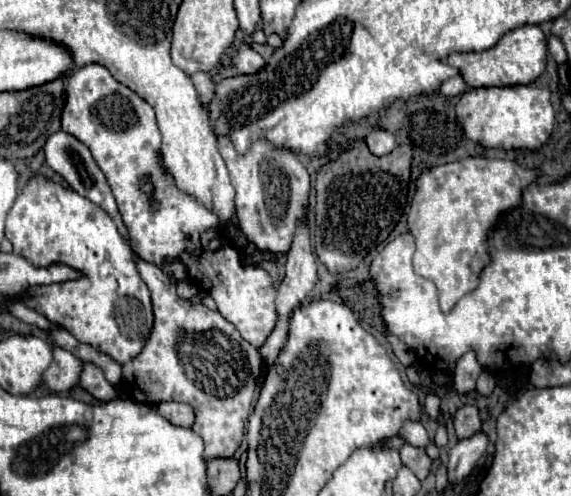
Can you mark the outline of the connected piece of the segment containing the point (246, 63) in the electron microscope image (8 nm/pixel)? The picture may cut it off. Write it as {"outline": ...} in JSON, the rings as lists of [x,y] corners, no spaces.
{"outline":[[[243,45],[233,61],[235,61],[235,67],[239,69],[239,73],[245,73],[245,75],[253,75],[253,73],[259,73],[261,69],[265,69],[265,59],[259,53],[255,53],[249,45]]]}

